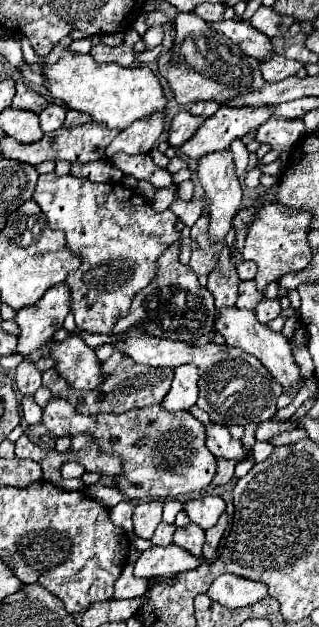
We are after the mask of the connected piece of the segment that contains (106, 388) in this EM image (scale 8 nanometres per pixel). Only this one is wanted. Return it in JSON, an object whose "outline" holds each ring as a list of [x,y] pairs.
{"outline":[[[114,350],[112,356],[106,362],[102,362],[100,368],[102,368],[104,382],[102,382],[102,386],[98,386],[92,392],[82,392],[82,390],[70,386],[70,382],[66,378],[62,378],[56,370],[46,370],[42,374],[42,384],[48,386],[56,398],[66,398],[68,402],[72,402],[80,414],[100,414],[100,412],[122,414],[122,412],[128,412],[132,408],[160,404],[164,400],[164,396],[168,394],[170,382],[174,376],[172,368],[150,368],[150,366],[136,364],[130,356],[126,356],[120,350]]]}

